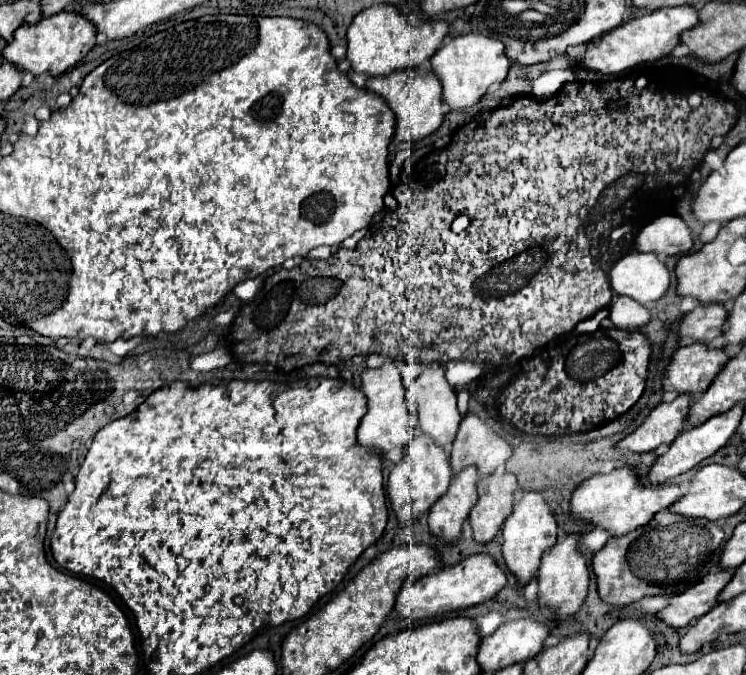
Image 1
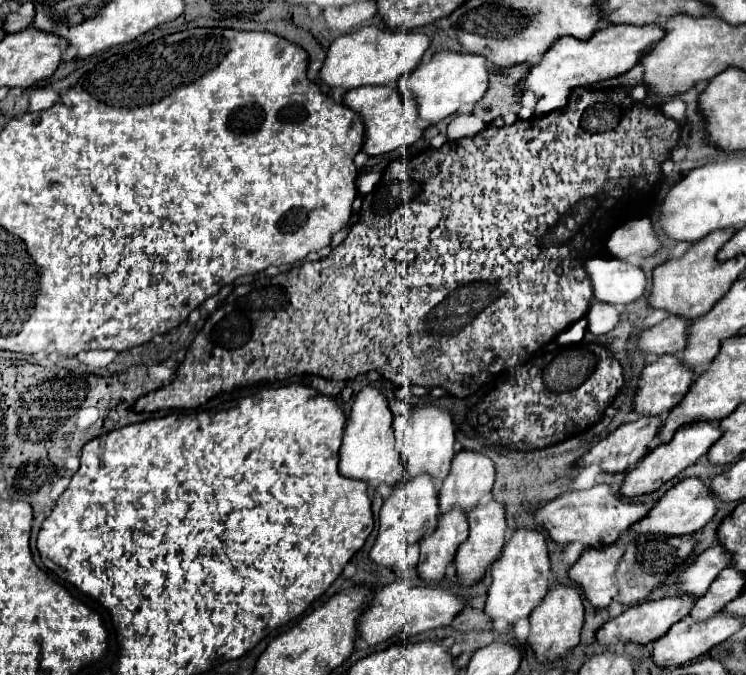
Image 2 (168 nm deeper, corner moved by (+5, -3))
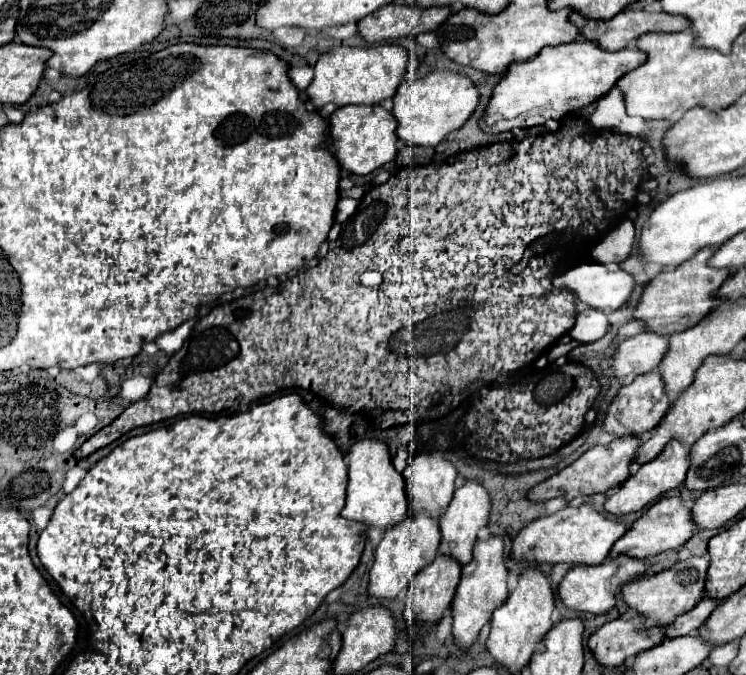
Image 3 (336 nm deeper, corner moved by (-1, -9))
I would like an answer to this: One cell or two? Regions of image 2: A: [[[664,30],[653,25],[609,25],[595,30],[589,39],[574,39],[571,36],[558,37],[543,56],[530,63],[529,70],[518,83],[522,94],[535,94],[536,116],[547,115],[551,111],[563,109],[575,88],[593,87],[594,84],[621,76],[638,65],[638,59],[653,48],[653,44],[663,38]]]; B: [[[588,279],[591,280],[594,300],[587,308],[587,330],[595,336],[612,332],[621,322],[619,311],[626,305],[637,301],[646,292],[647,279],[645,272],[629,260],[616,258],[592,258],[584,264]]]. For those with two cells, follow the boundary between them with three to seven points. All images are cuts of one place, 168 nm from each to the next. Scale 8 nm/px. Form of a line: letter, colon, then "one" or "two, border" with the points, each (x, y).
A: one
B: two, border (594, 300), (609, 302), (621, 307)

